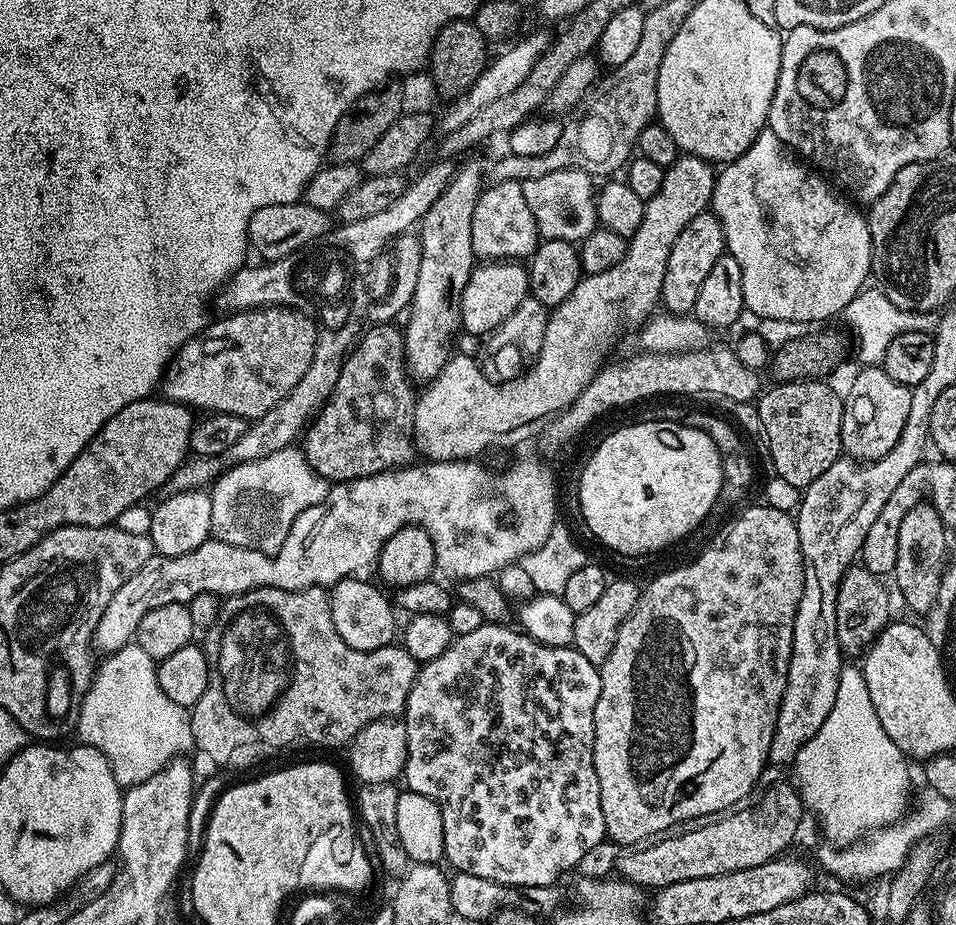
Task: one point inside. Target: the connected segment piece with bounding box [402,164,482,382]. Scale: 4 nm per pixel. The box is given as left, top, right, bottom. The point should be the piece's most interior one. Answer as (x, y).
(446, 261)

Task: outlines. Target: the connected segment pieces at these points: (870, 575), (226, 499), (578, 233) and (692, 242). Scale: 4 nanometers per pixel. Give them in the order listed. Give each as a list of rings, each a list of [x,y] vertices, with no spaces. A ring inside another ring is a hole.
[[[853,566],[849,568],[848,573],[842,578],[840,589],[838,590],[838,598],[836,599],[836,637],[838,638],[838,646],[841,653],[845,657],[857,656],[863,657],[871,648],[881,632],[897,619],[896,616],[900,611],[905,611],[905,602],[903,594],[899,587],[887,584],[887,579],[881,578],[877,573],[871,572],[869,568],[863,566]]]
[[[289,446],[276,453],[256,459],[245,459],[228,468],[232,476],[224,471],[215,477],[212,497],[212,536],[217,532],[221,542],[236,547],[259,549],[271,536],[279,537],[287,532],[290,525],[296,523],[298,514],[310,506],[318,506],[328,496],[329,481],[314,471],[299,447]]]
[[[573,168],[554,170],[550,174],[542,174],[542,178],[523,181],[526,206],[530,206],[530,214],[536,223],[536,230],[541,241],[571,240],[580,242],[591,235],[598,221],[594,215],[593,177],[589,173]]]
[[[705,210],[698,214],[698,218],[690,218],[690,222],[686,222],[686,230],[674,238],[674,246],[666,262],[666,278],[662,278],[660,291],[663,311],[673,316],[688,316],[696,307],[702,282],[706,282],[714,262],[718,262],[718,258],[725,255],[725,252],[724,231],[715,212]]]

